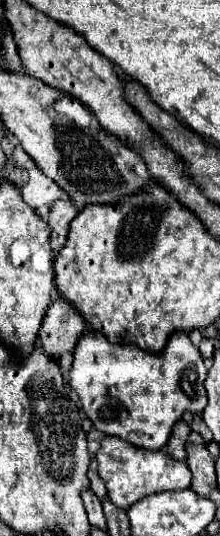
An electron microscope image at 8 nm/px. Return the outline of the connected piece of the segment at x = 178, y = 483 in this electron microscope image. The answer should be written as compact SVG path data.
M112 435L104 437L100 443L100 449L96 453L96 459L98 459L98 473L108 487L108 497L120 509L128 509L136 501L140 501L146 495L152 495L152 493L190 487L192 473L190 473L186 461L176 461L166 451L140 449L132 443L126 443L120 437L112 437Z

